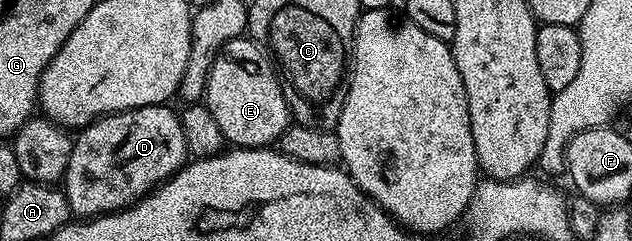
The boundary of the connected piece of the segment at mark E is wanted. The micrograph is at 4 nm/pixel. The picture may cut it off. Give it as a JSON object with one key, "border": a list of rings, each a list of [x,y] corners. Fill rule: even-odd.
{"border":[[[252,37],[232,40],[215,56],[207,76],[203,104],[215,116],[219,132],[233,148],[260,150],[269,148],[291,125],[291,111],[283,83],[270,55]]]}

